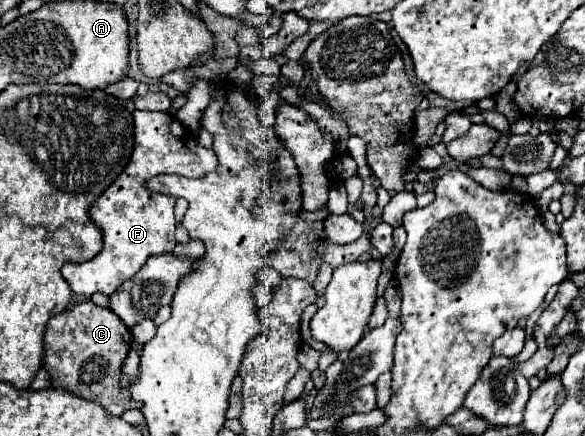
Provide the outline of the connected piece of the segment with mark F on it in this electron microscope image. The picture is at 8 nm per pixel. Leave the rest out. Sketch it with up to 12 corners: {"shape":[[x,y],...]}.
{"shape":[[136,110],[128,168],[96,198],[102,252],[66,262],[110,296],[176,246],[176,198],[144,182],[198,178],[216,152],[168,112]]}

